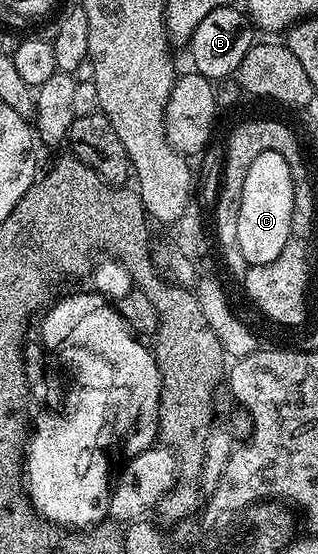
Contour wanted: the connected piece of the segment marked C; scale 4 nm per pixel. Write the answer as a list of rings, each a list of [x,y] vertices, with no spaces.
[[[265,151],[265,155],[257,155],[257,160],[249,166],[238,220],[238,242],[248,266],[273,263],[291,238],[291,216],[297,200],[295,183],[296,178],[289,171],[287,159],[277,155],[277,151]]]

